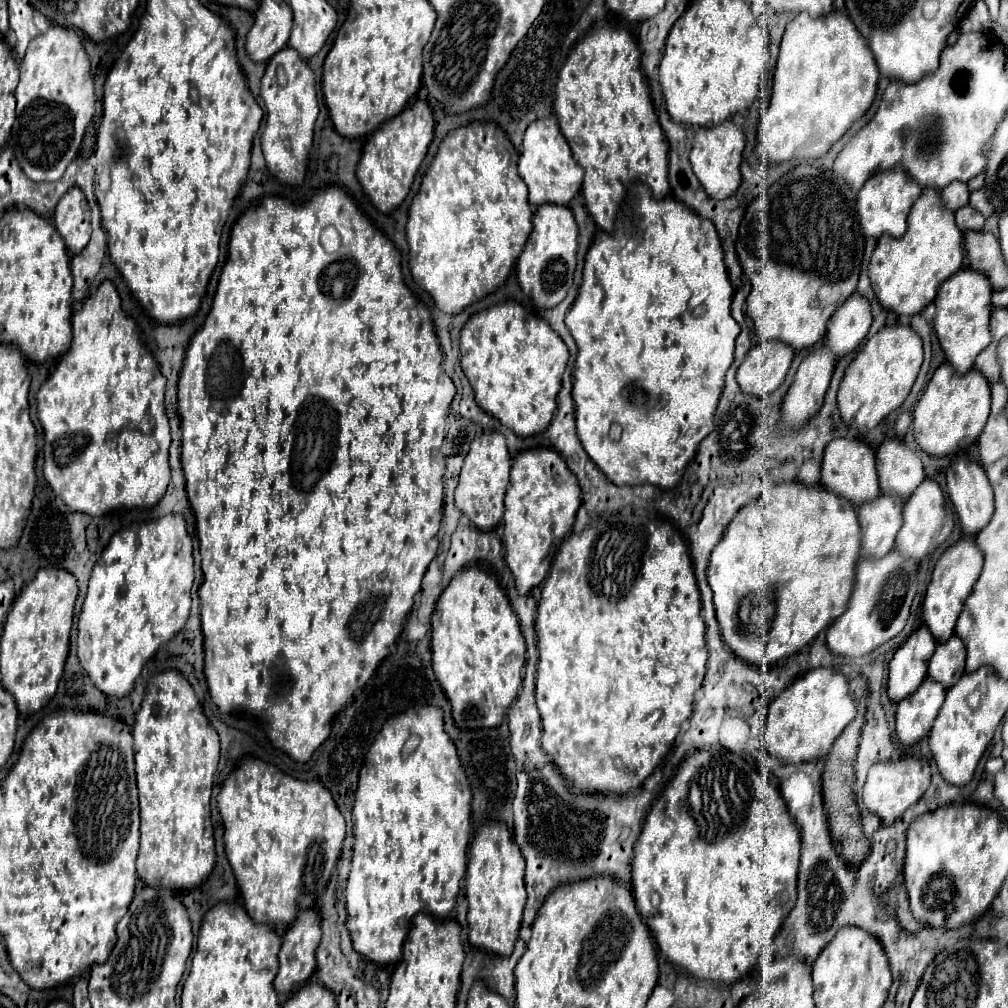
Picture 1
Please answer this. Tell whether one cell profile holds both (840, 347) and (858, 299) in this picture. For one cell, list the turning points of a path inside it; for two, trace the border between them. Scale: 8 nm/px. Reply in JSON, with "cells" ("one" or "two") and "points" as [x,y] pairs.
{"cells":"one","points":[[839,333]]}

